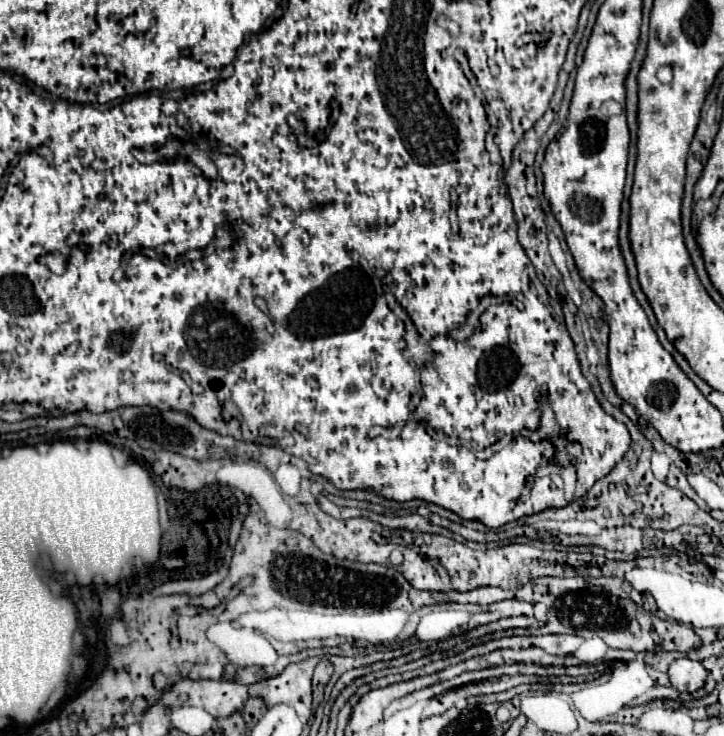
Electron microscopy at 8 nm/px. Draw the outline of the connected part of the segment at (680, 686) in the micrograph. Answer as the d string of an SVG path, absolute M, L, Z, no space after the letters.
M689 657L675 659L669 665L667 673L669 673L671 685L679 693L693 693L693 691L697 691L705 683L705 677L707 677L705 667L699 661L693 661Z

